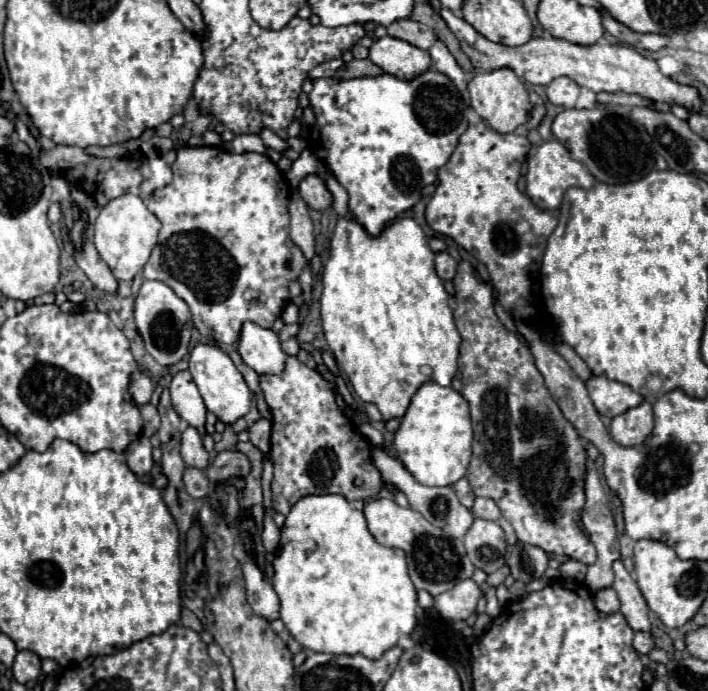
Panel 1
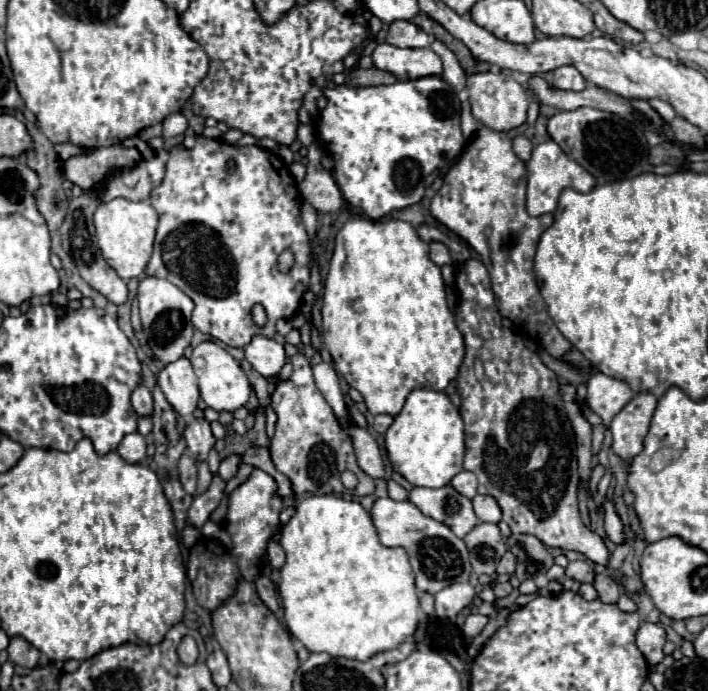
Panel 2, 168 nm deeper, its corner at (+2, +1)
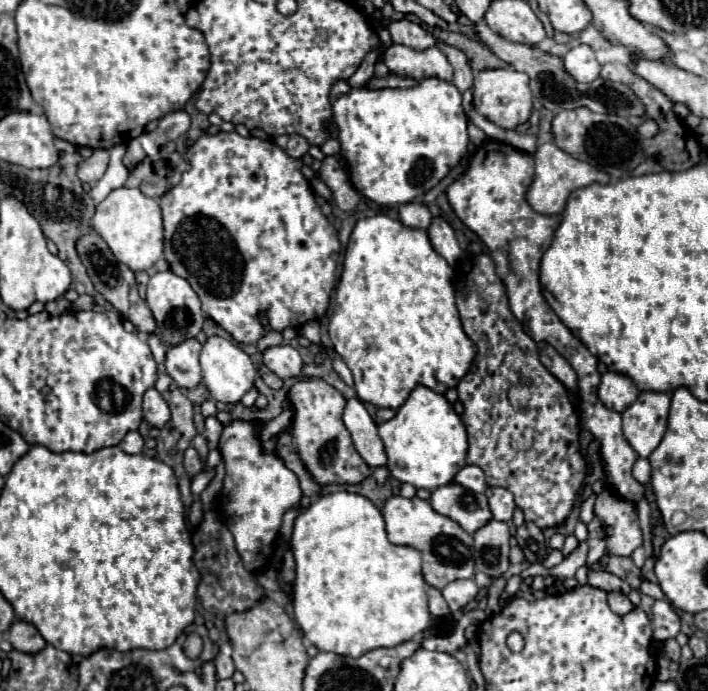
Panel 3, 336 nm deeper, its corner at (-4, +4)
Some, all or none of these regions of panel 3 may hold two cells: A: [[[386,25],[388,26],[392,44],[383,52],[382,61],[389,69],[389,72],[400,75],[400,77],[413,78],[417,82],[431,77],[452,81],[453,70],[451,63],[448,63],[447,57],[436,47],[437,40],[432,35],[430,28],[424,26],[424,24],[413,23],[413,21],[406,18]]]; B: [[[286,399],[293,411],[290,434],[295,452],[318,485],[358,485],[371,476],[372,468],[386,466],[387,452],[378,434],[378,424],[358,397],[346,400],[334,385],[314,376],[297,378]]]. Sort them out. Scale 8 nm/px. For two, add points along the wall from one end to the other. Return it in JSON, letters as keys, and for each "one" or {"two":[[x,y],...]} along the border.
{"A":{"two":[[392,43],[406,44],[418,49],[435,46]]},"B":{"two":[[346,400],[341,415],[343,424],[350,434],[353,446],[358,454],[372,467]]}}

